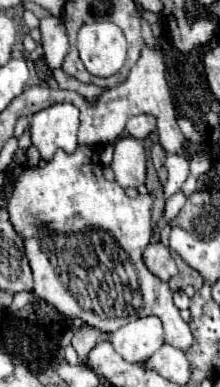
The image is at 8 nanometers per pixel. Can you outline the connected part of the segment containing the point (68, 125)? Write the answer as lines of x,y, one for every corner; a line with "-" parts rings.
57,103
35,113
31,117
31,141
39,149
41,159
53,159
57,149
73,153
79,125
79,109
73,103

